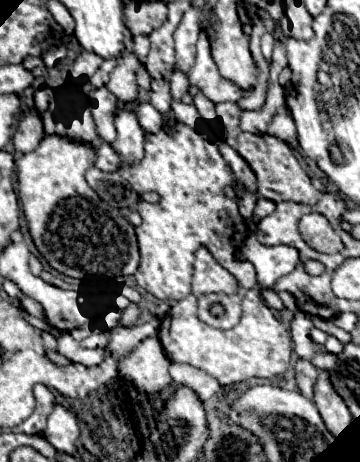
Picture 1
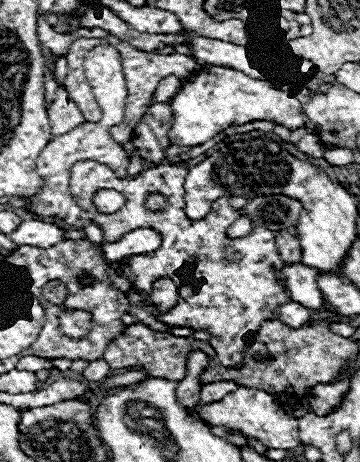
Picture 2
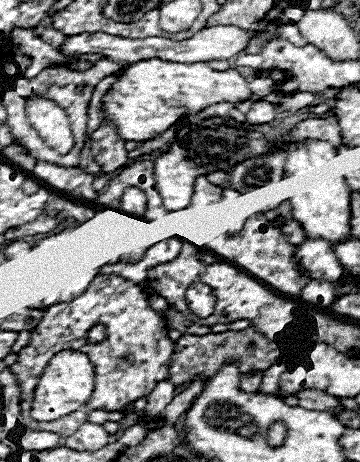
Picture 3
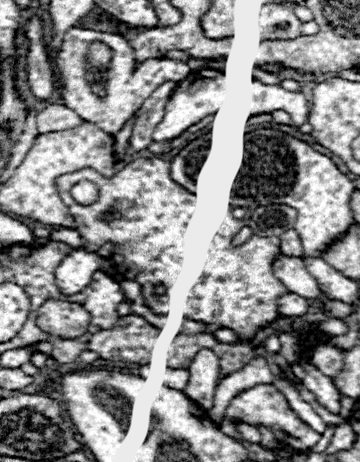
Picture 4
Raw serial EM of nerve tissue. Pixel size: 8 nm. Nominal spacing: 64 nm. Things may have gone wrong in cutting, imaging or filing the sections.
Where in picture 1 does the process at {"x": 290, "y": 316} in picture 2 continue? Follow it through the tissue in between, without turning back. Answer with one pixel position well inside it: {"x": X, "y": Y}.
{"x": 150, "y": 118}

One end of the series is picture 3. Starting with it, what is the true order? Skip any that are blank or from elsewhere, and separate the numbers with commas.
3, 2, 4, 1

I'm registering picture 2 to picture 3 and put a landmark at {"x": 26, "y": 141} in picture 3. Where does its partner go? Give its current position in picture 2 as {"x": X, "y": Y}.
{"x": 79, "y": 93}

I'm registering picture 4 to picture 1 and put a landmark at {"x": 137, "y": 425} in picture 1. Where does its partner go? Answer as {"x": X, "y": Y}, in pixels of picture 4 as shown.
{"x": 76, "y": 55}

